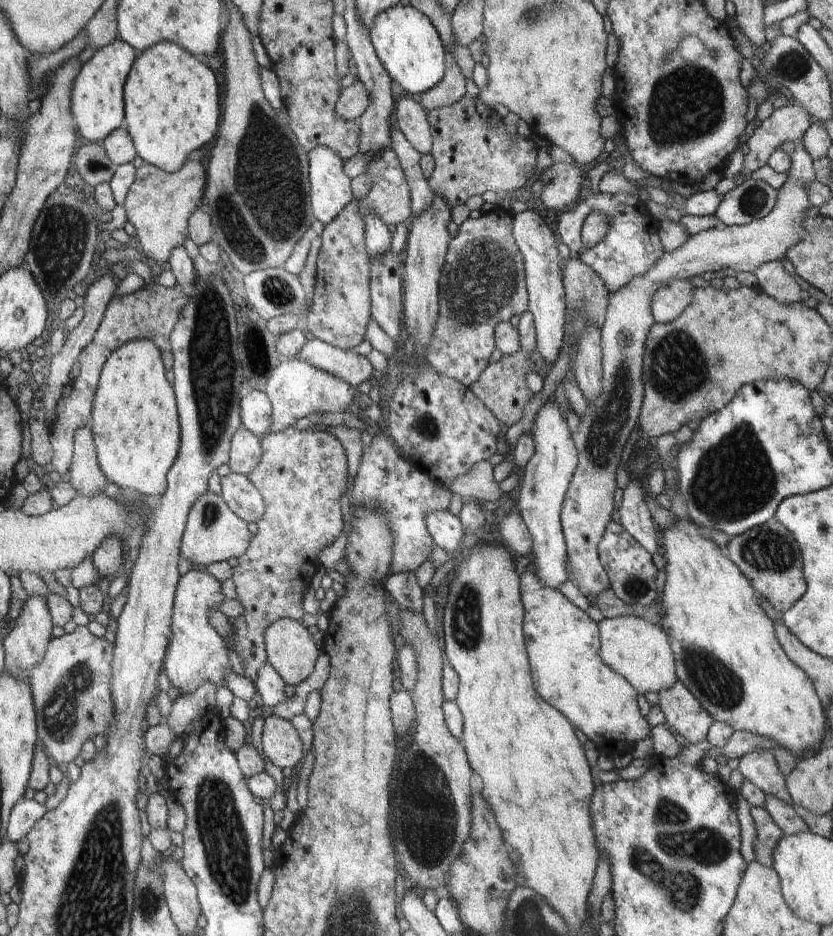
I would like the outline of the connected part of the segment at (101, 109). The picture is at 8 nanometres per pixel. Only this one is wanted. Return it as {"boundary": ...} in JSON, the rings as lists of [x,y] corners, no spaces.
{"boundary":[[[116,40],[98,49],[94,56],[81,66],[71,90],[71,111],[77,132],[86,140],[98,143],[114,130],[124,126],[123,88],[135,60],[134,49],[127,42]]]}

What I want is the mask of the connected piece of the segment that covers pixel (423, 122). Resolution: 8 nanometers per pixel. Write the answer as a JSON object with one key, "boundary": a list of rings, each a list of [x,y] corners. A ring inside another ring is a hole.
{"boundary":[[[402,99],[396,105],[396,124],[408,142],[421,154],[433,150],[433,136],[426,112],[414,99]]]}

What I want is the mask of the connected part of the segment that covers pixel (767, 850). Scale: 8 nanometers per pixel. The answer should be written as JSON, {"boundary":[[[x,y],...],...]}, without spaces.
{"boundary":[[[751,807],[750,812],[758,834],[755,843],[755,860],[764,866],[772,867],[774,849],[784,834],[765,807]]]}

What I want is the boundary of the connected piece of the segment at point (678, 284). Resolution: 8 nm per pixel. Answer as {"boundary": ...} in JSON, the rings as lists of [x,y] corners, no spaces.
{"boundary":[[[671,278],[651,300],[651,313],[656,323],[671,323],[693,301],[694,286],[688,279]]]}

